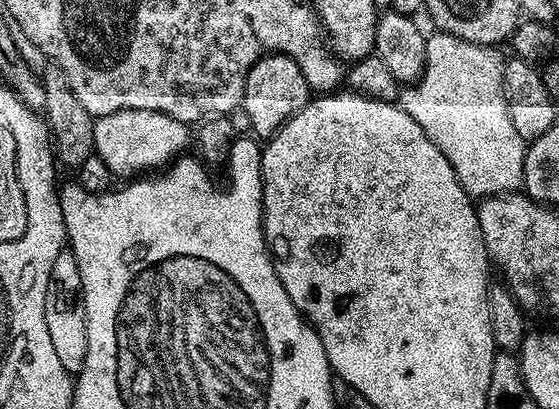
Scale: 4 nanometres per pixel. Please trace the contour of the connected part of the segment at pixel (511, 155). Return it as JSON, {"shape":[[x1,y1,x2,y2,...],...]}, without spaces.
{"shape":[[433,31,432,34,430,32,425,43,425,70,423,70,421,76,416,81,412,82,408,87,402,88,399,98,401,109,407,111,407,115,411,115,411,119,415,119,415,123,419,123,419,127,423,127,423,131,427,131,431,143,435,143,435,147,439,147,439,151,443,151,443,155,447,155,447,163,451,163,451,167,455,171,455,175,459,179,463,191,467,191,469,196,474,199,496,197,499,193,515,193,525,183,523,179,523,163,525,162,527,143,519,135,519,131,515,131,515,123,511,123,511,119,509,118,509,108,505,102,503,82,501,80,505,67,503,57,500,57,497,52,498,50,491,45,476,45,470,41,459,39,450,33]]}

